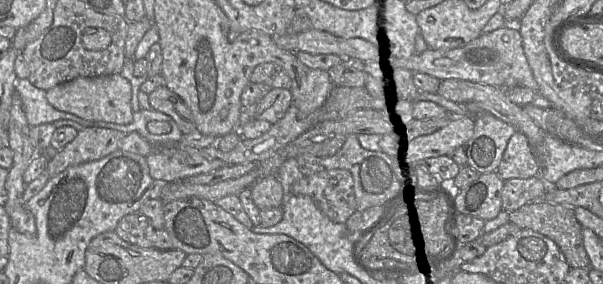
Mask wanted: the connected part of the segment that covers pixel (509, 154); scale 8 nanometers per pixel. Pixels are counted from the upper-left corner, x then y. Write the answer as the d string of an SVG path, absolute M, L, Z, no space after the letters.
M516 131L509 139L496 172L503 181L539 175L540 163L522 132Z

